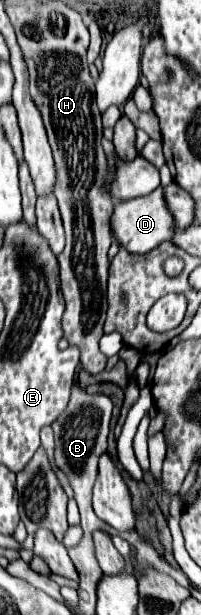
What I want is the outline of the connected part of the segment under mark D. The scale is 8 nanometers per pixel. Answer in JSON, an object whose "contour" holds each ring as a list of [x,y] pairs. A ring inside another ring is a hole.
{"contour":[[[159,186],[157,190],[153,190],[151,194],[147,194],[143,198],[117,202],[115,210],[111,214],[111,220],[109,220],[109,228],[115,236],[115,240],[119,242],[119,246],[131,254],[147,254],[153,248],[157,248],[161,242],[171,240],[175,224],[173,224],[171,212],[167,210],[167,204],[163,198],[163,188]]]}

